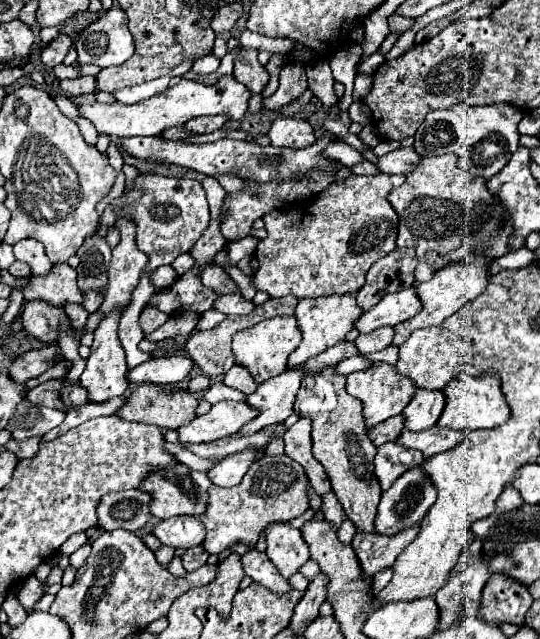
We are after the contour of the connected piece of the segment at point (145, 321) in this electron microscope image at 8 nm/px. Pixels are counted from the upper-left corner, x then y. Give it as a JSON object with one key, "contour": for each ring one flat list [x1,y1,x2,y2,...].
{"contour":[[145,307,145,309,141,311,139,325,141,325,143,333,145,333,145,335,149,335,149,333,153,333,155,329,159,329,167,319,169,319,169,315,161,313,159,309,155,309,155,307]]}

